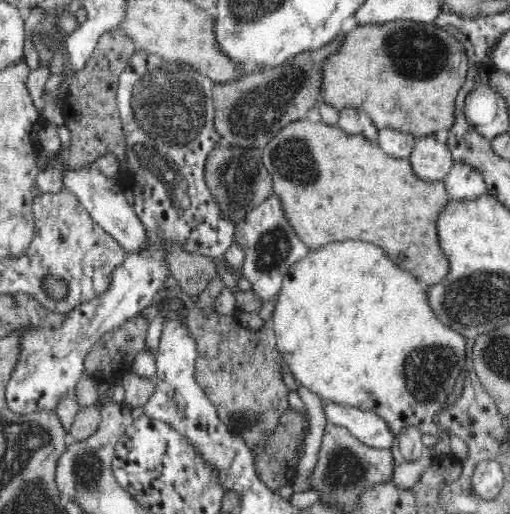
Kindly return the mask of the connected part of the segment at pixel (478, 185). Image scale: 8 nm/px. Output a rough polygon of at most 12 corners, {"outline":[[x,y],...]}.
{"outline":[[454,163],[442,181],[451,200],[487,193],[483,176]]}

